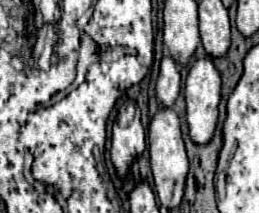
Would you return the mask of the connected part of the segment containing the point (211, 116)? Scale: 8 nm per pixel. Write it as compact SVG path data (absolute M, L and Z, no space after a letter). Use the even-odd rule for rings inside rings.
M210 58L192 64L186 78L186 118L194 144L208 144L214 138L220 104L220 74Z

